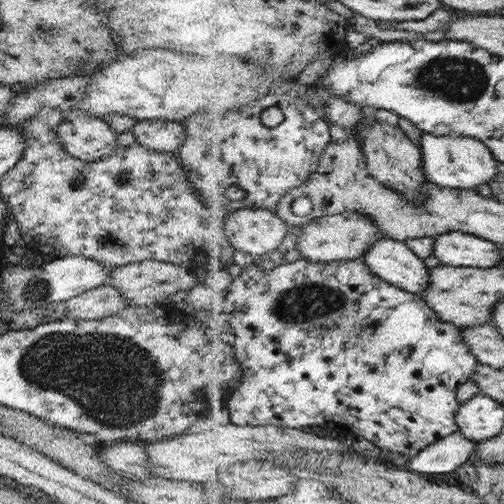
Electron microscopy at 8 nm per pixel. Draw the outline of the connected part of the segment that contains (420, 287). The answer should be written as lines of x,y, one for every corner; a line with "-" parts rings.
382,237
366,253
364,260
382,280
408,292
423,294
430,287
432,268
426,266
424,258
405,241

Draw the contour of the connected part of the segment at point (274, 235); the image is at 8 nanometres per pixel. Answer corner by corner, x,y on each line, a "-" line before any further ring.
240,209
226,214
226,235
236,250
258,258
278,251
291,227
272,209

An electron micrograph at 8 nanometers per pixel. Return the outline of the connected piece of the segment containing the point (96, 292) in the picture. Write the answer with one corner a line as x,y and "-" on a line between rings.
104,284
68,299
65,316
74,320
98,320
122,312
126,306
124,294
118,288

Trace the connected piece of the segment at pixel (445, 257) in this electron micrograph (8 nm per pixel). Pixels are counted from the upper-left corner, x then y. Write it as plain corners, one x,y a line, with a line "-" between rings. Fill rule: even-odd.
448,232
436,238
436,257
444,265
490,268
500,263
498,245
472,233

